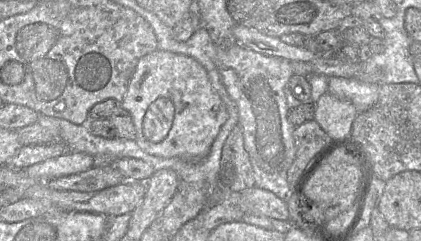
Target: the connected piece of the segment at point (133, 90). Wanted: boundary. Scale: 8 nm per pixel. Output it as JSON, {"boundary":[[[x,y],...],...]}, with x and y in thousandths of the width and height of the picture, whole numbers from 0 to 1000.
{"boundary":[[[371,203],[335,237],[285,436],[306,465],[323,539],[321,585],[347,635],[385,656],[482,668],[499,635],[525,523],[542,490],[534,432],[508,378],[489,290],[456,237]]]}

